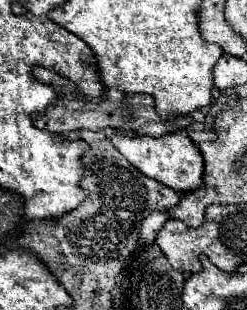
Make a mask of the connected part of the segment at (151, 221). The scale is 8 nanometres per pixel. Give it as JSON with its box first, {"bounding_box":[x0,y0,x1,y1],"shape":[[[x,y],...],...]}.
{"bounding_box":[139,212,169,244],"shape":[[[153,212],[145,222],[143,222],[143,232],[141,232],[141,238],[139,238],[139,244],[147,242],[151,244],[157,236],[157,230],[161,230],[161,226],[169,220],[167,212]]]}

